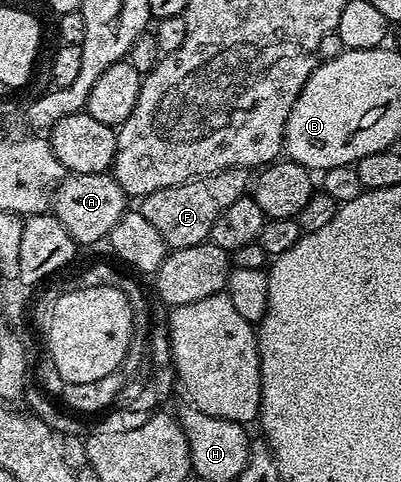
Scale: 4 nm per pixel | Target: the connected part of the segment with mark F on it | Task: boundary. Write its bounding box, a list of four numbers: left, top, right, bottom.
[139,166,251,250]

